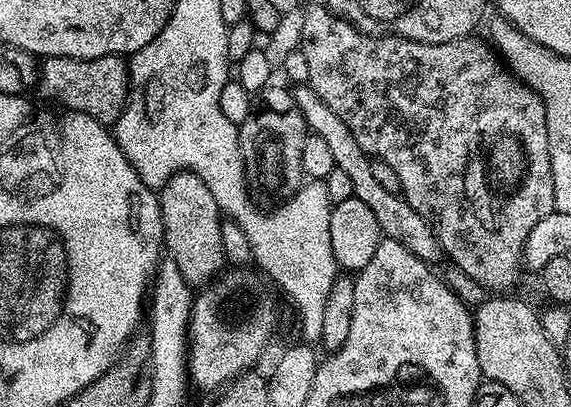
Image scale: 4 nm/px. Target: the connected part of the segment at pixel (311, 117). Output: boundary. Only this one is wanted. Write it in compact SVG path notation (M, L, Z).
M296 84L293 92L295 102L305 119L308 130L321 135L321 139L325 139L337 168L345 171L345 175L349 175L349 179L352 180L354 197L361 199L361 203L365 203L376 216L380 234L389 239L397 239L402 245L409 247L413 255L417 255L423 261L435 263L435 260L441 257L441 250L439 241L433 235L429 223L425 223L425 219L421 219L421 215L417 215L417 211L413 211L413 207L409 207L409 203L403 200L399 193L390 193L385 191L385 187L381 187L381 182L373 176L372 158L367 156L367 153L357 143L357 139L353 139L353 131L345 127L345 119L341 119L341 115L337 115L333 107L326 105L317 95L317 91L311 89L310 84Z

